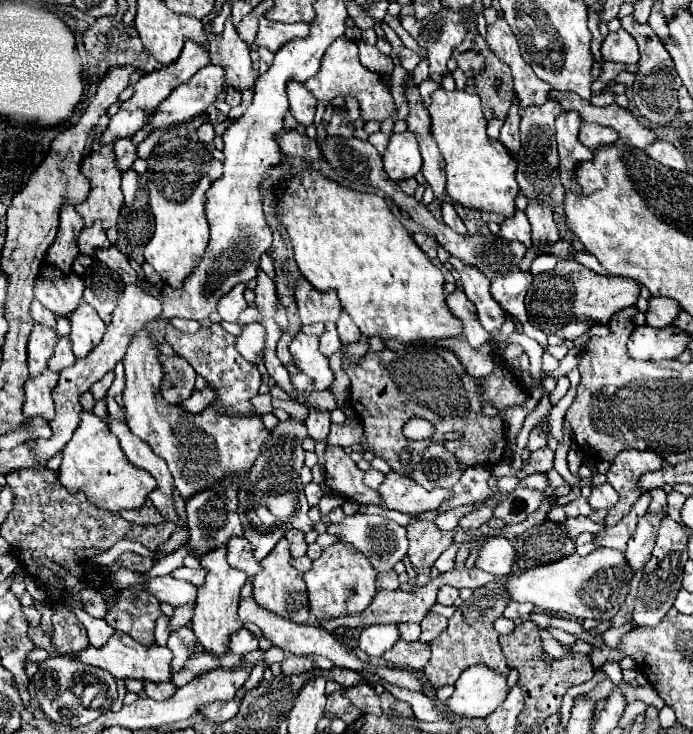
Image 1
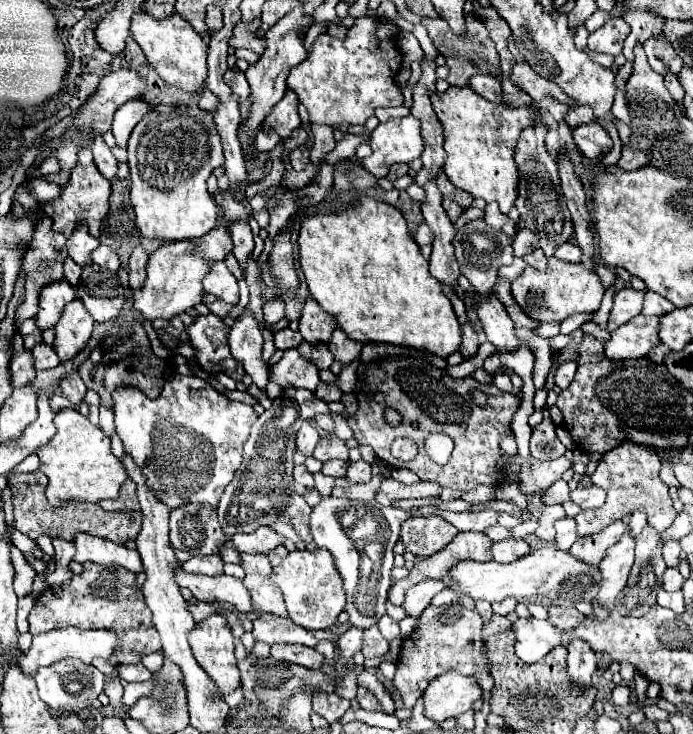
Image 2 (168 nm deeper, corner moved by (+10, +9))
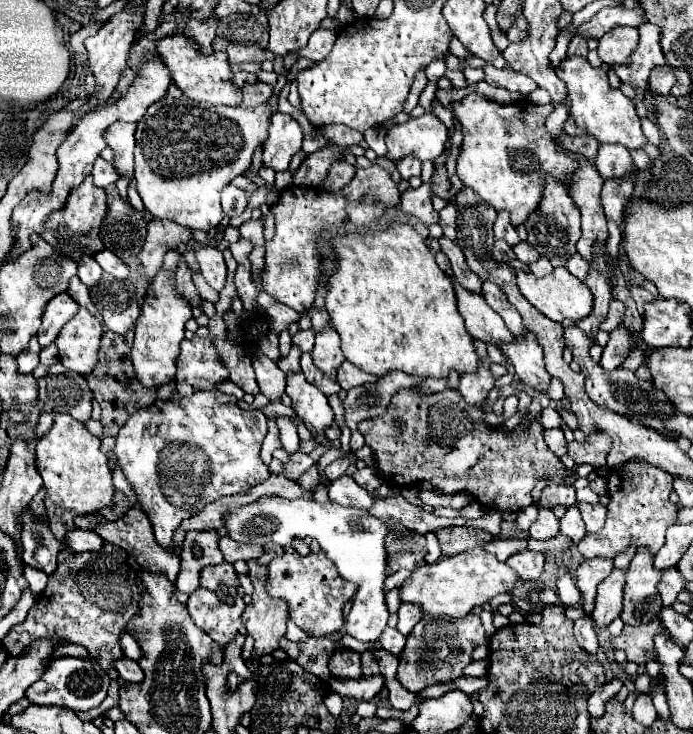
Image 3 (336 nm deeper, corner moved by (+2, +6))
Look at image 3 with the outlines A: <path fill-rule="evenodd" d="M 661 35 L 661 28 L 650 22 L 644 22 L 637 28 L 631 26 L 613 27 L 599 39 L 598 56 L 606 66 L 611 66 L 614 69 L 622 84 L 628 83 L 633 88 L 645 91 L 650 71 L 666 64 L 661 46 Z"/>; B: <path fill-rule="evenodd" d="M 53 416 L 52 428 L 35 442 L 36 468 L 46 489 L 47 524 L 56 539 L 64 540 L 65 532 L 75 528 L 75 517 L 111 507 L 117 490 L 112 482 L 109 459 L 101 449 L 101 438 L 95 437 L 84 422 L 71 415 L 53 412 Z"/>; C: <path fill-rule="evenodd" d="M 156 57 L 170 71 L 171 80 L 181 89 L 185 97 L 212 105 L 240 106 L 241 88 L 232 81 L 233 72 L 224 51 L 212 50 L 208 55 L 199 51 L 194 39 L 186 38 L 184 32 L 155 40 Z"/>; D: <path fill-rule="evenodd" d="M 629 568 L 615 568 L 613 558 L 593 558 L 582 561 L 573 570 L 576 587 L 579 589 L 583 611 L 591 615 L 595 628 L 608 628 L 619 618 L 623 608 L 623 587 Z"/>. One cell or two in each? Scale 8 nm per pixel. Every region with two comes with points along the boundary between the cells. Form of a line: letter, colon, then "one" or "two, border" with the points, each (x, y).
A: two, border (637, 28), (637, 44), (628, 56), (628, 62), (617, 63), (611, 66)
B: one
C: one
D: two, border (614, 567), (596, 587), (591, 614)

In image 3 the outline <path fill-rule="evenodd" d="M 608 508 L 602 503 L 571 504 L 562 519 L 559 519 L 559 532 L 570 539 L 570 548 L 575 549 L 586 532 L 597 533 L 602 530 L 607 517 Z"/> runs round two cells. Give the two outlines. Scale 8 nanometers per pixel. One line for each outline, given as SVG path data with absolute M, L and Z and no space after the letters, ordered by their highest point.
M577 502L578 510L582 516L585 529L588 533L597 533L602 530L607 517L608 508L602 503L579 503Z
M571 504L571 507L567 508L564 517L559 519L559 522L559 532L564 535L564 537L568 537L568 539L570 539L569 547L571 549L577 548L578 543L580 543L587 532L577 504Z

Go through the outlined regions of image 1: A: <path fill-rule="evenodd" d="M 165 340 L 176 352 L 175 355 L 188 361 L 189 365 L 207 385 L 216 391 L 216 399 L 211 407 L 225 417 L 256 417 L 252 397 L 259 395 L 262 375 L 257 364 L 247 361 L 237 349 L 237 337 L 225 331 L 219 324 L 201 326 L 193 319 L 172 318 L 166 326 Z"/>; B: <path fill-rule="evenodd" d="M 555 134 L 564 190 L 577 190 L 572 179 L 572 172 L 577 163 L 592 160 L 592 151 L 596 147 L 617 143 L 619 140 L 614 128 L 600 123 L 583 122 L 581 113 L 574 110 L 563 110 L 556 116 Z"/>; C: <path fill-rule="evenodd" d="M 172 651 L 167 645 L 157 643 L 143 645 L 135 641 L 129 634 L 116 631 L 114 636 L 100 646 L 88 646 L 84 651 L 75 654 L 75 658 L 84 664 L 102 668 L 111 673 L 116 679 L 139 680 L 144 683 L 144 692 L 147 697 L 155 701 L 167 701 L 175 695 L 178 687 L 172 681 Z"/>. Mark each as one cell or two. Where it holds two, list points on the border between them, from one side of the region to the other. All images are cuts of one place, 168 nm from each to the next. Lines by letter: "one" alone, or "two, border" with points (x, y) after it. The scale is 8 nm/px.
A: two, border (169, 324), (172, 324), (181, 331), (191, 333), (201, 326)
B: two, border (583, 122), (578, 129), (578, 140), (581, 144), (592, 150)
C: two, border (142, 681), (148, 680), (154, 683), (170, 682)

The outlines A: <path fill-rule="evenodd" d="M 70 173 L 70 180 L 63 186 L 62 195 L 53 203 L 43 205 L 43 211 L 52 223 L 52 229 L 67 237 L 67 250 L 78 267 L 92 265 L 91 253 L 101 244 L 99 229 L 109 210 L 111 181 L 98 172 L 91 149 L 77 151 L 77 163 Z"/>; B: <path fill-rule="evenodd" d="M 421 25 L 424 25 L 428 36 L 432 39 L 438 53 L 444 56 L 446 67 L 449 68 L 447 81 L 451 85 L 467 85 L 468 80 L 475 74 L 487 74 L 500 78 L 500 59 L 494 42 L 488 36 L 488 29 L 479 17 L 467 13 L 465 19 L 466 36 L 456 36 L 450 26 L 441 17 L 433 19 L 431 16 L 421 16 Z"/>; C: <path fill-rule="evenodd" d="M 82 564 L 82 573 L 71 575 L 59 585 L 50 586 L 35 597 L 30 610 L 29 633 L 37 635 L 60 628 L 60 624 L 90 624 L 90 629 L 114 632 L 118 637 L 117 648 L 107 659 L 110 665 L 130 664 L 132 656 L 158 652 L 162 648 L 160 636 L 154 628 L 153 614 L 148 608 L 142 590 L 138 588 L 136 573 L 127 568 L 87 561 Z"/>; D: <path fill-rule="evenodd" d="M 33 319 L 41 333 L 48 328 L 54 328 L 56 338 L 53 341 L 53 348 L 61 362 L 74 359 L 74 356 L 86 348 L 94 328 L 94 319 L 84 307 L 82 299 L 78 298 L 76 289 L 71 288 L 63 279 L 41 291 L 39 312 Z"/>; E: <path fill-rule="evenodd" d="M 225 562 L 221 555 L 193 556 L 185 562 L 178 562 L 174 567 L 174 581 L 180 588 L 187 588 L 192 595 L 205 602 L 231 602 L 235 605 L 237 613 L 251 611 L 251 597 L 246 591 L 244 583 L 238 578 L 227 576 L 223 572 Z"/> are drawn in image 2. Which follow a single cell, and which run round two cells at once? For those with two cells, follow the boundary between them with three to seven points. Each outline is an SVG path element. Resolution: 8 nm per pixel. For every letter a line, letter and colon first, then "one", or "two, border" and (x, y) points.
A: two, border (68, 237), (80, 224), (84, 224), (87, 227), (90, 235), (97, 237)
B: one
C: one
D: two, border (77, 298), (72, 299), (62, 309), (53, 327)
E: two, border (183, 564), (182, 566), (187, 571), (201, 572), (206, 575), (224, 574)

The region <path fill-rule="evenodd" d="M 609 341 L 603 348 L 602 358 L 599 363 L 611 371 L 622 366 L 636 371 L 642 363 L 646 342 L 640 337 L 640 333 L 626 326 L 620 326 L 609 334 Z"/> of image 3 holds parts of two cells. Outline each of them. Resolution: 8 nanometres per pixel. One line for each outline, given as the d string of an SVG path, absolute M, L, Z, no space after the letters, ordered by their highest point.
M626 326L618 327L615 331L611 331L609 335L610 340L603 348L602 358L599 361L606 371L622 366L632 349L636 348L640 338L640 333Z
M639 338L639 342L637 342L636 348L632 349L632 352L630 355L628 355L628 358L624 363L622 363L623 368L631 369L632 371L636 371L638 369L638 366L642 363L642 357L644 349L647 349L646 342L642 340L642 338Z

